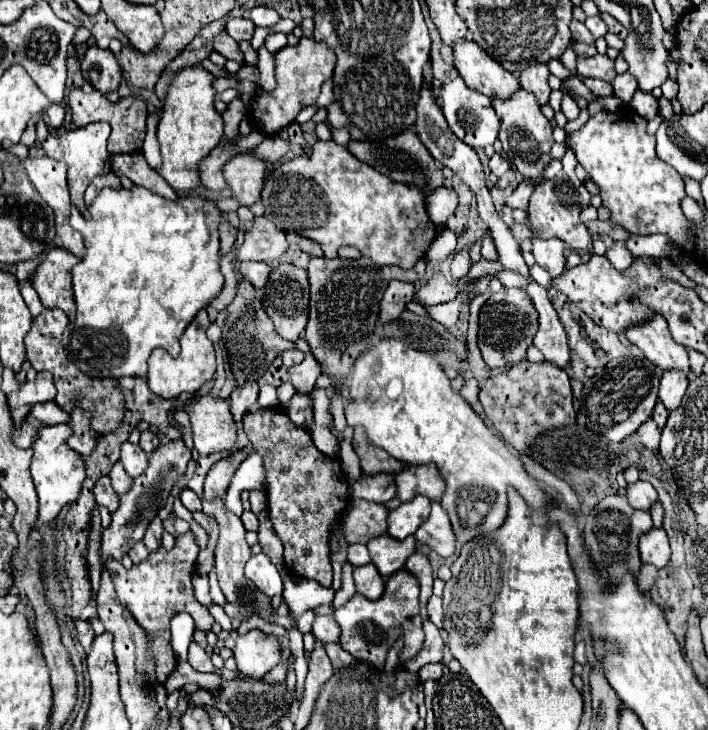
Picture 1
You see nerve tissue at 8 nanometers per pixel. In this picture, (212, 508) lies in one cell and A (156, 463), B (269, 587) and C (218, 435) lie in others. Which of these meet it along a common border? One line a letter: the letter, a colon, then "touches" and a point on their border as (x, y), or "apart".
A: apart
B: touches (252, 581)
C: apart

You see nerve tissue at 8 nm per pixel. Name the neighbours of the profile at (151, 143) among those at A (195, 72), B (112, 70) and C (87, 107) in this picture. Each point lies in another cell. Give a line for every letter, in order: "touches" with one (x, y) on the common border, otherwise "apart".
A: touches (157, 141)
B: apart
C: touches (145, 130)

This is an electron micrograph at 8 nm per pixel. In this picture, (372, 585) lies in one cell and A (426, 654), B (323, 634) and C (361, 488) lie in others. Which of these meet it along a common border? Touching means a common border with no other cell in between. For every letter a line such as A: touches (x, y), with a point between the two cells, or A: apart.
A: apart
B: apart
C: apart

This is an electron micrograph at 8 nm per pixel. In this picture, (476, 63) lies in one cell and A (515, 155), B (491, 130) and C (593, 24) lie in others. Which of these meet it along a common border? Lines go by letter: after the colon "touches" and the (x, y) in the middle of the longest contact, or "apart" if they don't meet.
A: touches (506, 97)
B: touches (473, 88)
C: apart

